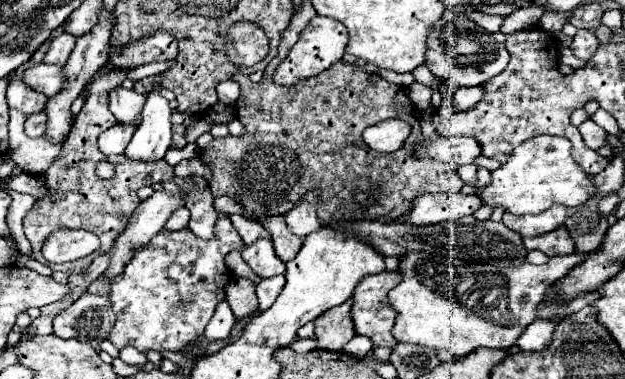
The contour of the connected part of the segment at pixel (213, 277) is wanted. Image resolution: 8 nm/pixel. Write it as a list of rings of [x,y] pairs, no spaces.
[[[219,214],[215,238],[211,240],[197,238],[189,228],[177,232],[161,230],[147,246],[133,252],[119,276],[99,276],[87,286],[85,292],[105,294],[111,302],[117,322],[107,338],[117,348],[131,344],[139,352],[179,352],[203,334],[215,306],[225,300],[229,270],[223,260],[231,250],[241,250],[243,246],[245,244],[227,214]]]

